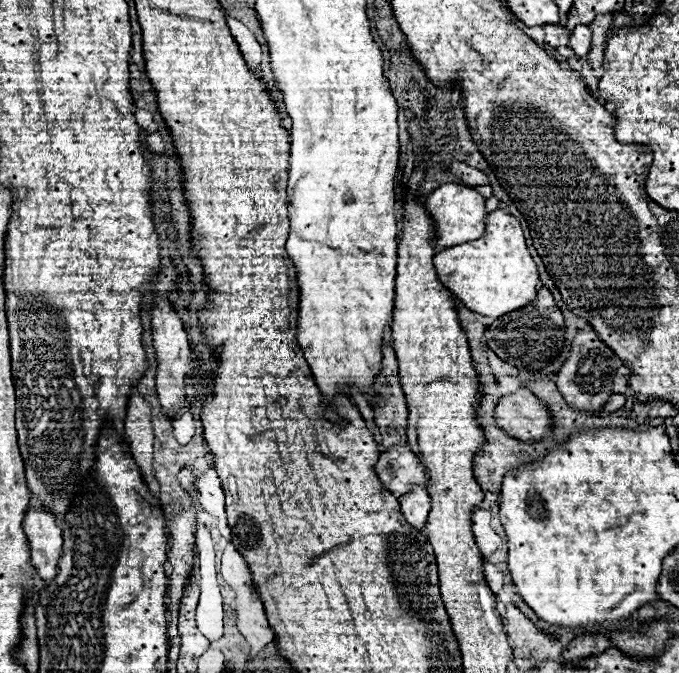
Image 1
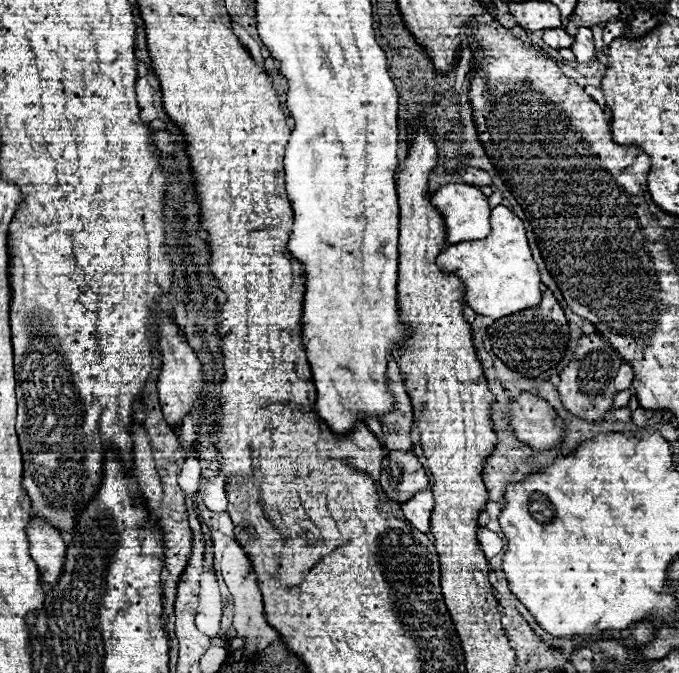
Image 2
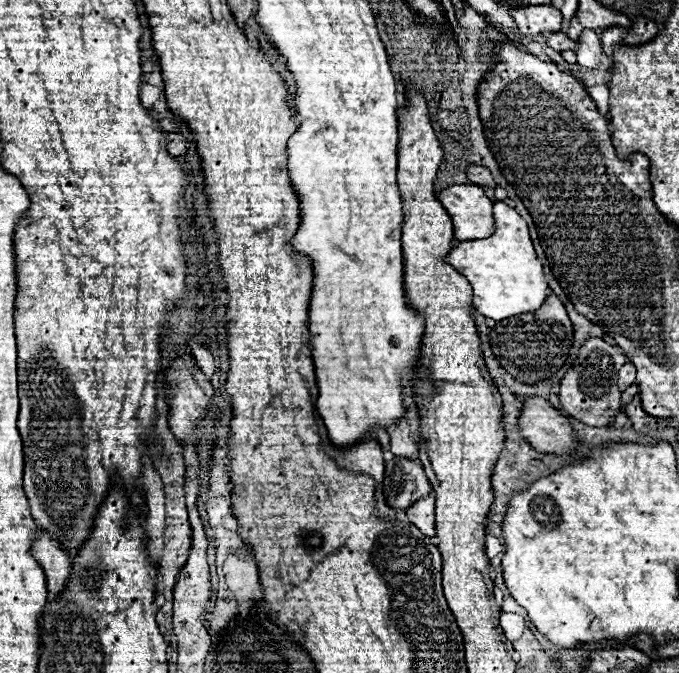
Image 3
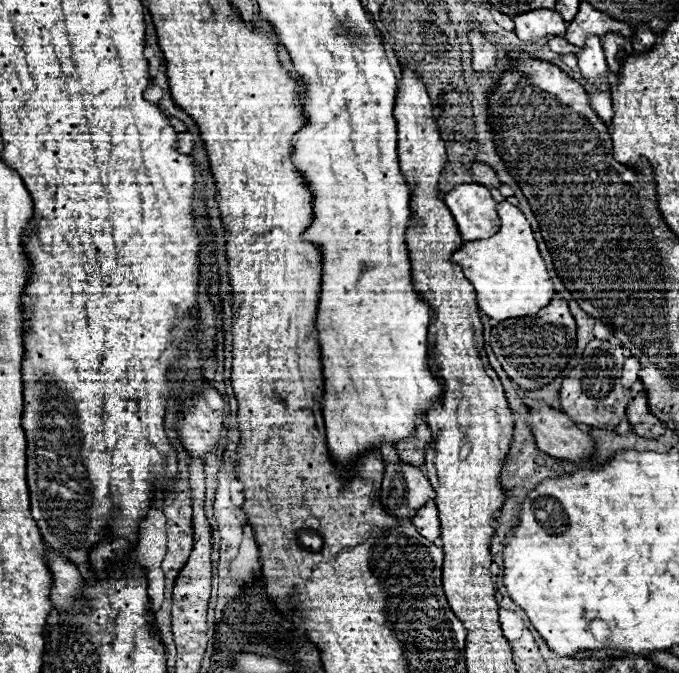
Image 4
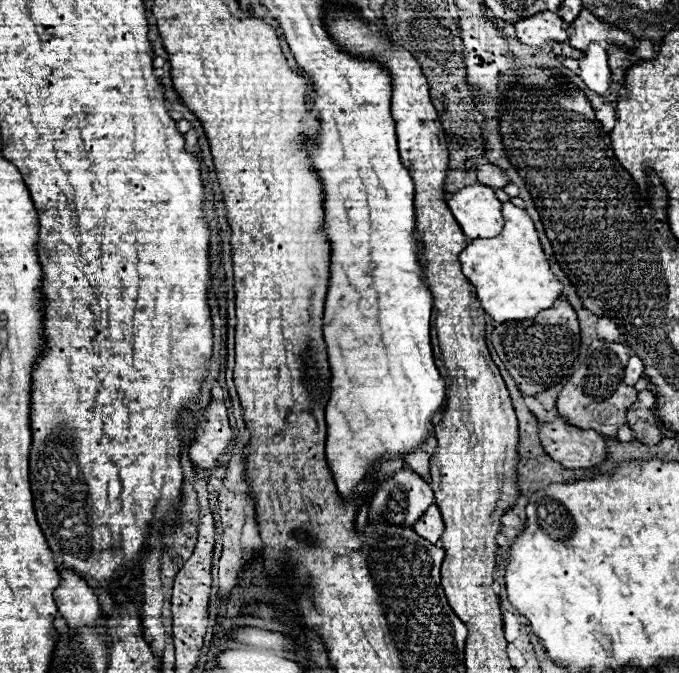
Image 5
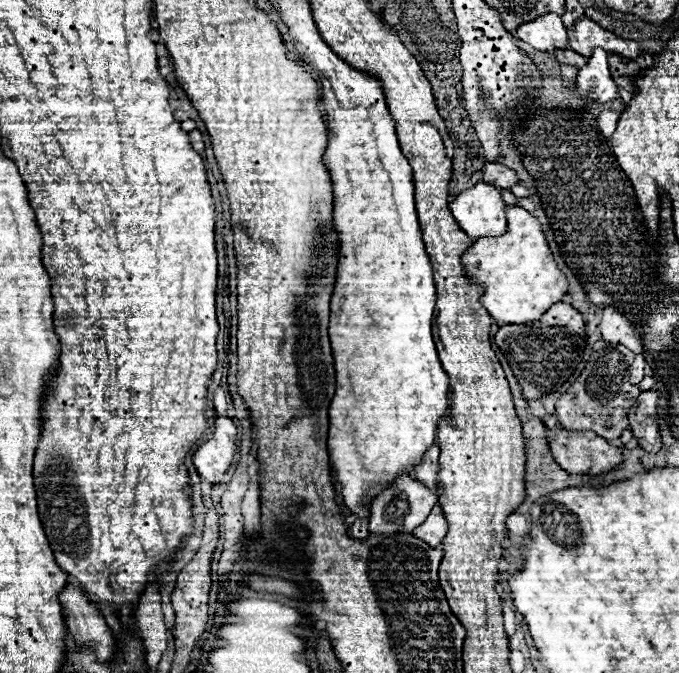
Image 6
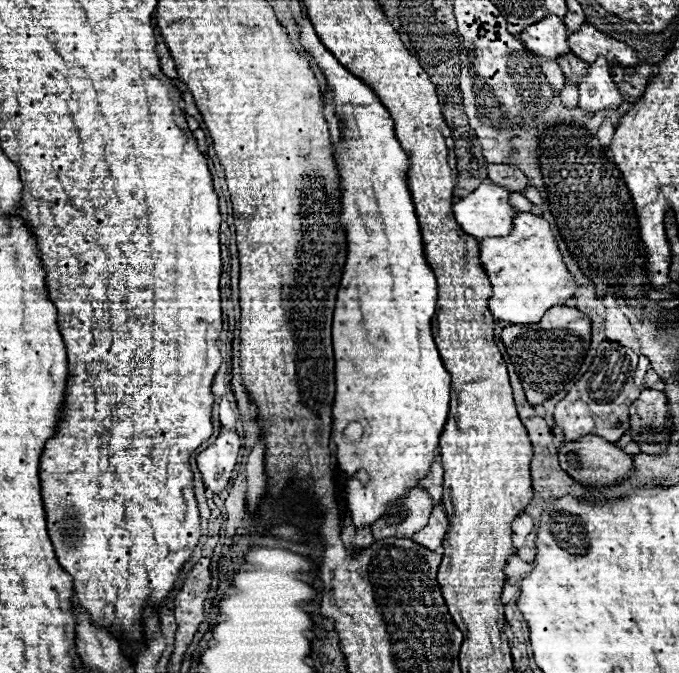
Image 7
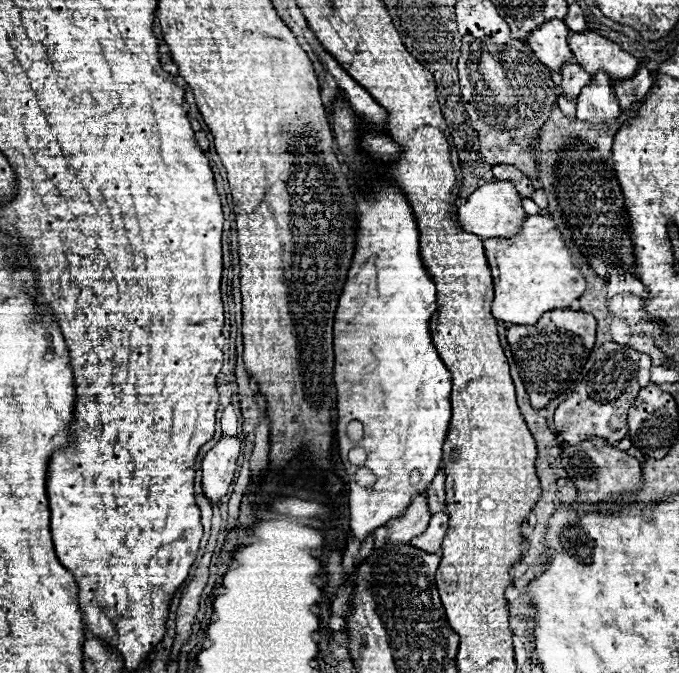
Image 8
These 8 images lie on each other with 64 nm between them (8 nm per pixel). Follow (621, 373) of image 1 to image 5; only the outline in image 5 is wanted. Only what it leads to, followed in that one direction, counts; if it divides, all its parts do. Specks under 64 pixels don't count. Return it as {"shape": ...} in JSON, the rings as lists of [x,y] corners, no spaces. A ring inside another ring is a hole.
{"shape":[[[632,356],[630,362],[628,362],[628,366],[626,366],[626,378],[624,378],[624,382],[626,382],[628,386],[634,386],[634,384],[642,378],[642,374],[644,374],[644,364],[642,364],[642,360],[640,360],[638,356]]]}

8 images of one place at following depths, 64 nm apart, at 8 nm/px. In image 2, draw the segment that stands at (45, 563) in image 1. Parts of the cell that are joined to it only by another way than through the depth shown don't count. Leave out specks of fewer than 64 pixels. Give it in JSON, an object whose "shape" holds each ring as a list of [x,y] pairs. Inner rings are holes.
{"shape":[[[32,516],[28,528],[28,540],[30,540],[30,554],[42,574],[42,582],[54,586],[62,576],[66,556],[66,544],[60,532],[48,526],[48,522],[44,522],[42,518]]]}

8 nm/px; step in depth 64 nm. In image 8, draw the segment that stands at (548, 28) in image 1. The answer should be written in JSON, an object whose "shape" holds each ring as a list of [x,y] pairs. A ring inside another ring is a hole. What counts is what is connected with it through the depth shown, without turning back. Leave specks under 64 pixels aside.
{"shape":[[[572,62],[572,64],[566,64],[562,68],[562,94],[566,98],[578,98],[580,92],[584,90],[584,86],[590,84],[590,76],[580,68],[580,64]]]}

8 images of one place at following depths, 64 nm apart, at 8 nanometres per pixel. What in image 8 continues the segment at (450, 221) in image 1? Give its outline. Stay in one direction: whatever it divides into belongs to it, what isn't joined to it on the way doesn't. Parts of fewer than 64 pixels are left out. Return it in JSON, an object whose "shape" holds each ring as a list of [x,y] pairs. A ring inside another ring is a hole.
{"shape":[[[508,180],[484,184],[470,194],[466,204],[458,206],[458,220],[466,232],[478,234],[480,238],[512,238],[520,232],[522,222],[526,220],[526,212],[520,204],[520,198],[522,196],[516,192],[514,184]]]}

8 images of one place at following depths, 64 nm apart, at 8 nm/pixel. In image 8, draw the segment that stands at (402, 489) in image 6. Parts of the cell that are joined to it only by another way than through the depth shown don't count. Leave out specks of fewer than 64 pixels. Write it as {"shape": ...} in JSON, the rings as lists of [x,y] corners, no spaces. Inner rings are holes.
{"shape":[[[416,496],[408,506],[408,512],[404,512],[400,520],[392,520],[384,528],[378,528],[374,532],[374,548],[380,550],[388,542],[410,544],[412,538],[424,534],[424,528],[428,528],[428,520],[430,520],[428,500],[426,496]]]}

